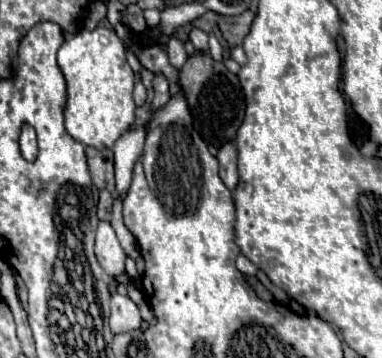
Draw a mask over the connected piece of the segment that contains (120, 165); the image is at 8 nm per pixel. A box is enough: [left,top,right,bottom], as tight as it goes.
[114,126,146,196]

